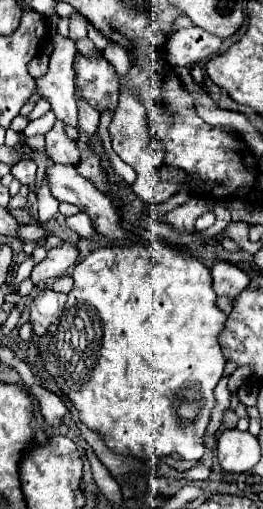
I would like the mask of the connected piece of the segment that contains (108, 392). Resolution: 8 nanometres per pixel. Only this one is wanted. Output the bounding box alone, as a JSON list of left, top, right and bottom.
[39,238,229,460]

